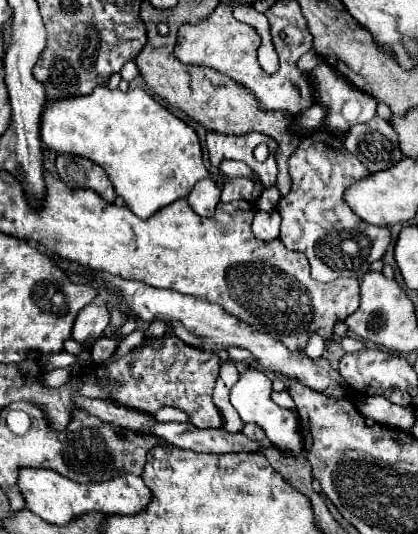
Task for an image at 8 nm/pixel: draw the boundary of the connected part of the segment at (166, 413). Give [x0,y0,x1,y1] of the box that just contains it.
[156,407,188,421]

